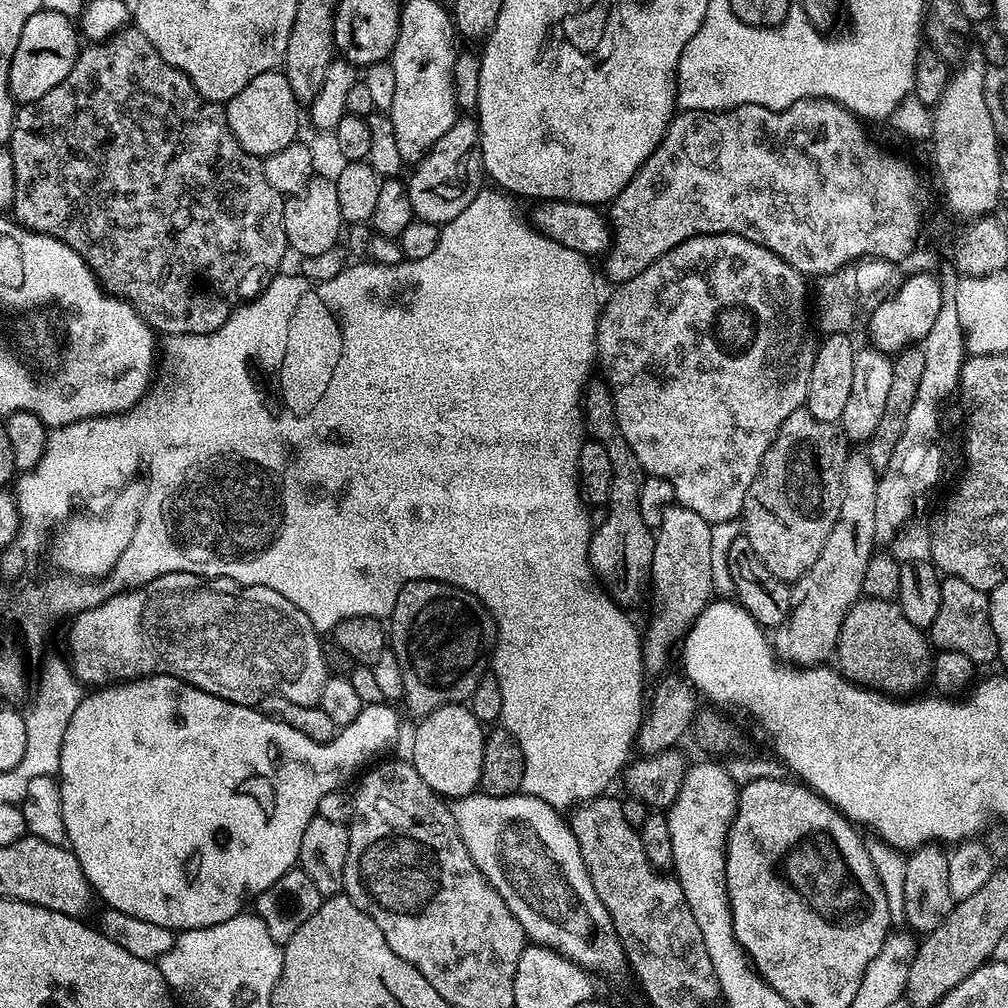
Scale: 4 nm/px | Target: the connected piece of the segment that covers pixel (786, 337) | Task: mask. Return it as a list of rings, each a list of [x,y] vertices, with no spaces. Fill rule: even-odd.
[[[719,232],[713,236],[695,236],[658,258],[642,274],[627,280],[625,284],[613,287],[596,327],[596,355],[598,368],[602,373],[616,407],[616,421],[622,430],[622,438],[634,450],[634,458],[644,467],[645,473],[658,478],[666,478],[674,486],[675,503],[702,514],[709,524],[735,520],[743,513],[746,494],[750,482],[756,480],[762,466],[766,450],[774,442],[782,422],[794,414],[794,410],[805,407],[808,398],[810,370],[814,366],[816,344],[808,341],[804,333],[804,280],[797,268],[792,268],[782,258],[778,258],[760,242],[750,242],[729,232]]]

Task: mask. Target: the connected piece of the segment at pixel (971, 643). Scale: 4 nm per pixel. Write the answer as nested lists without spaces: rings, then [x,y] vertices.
[[[944,576],[940,582],[942,602],[938,602],[938,618],[934,618],[930,629],[930,640],[939,651],[966,654],[973,665],[988,664],[999,657],[998,638],[990,622],[989,593],[962,582],[962,578]]]

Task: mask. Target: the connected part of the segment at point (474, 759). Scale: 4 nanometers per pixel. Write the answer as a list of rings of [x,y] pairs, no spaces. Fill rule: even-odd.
[[[447,704],[419,721],[412,736],[410,763],[422,774],[422,782],[441,798],[471,796],[479,789],[484,753],[485,725],[464,704]]]

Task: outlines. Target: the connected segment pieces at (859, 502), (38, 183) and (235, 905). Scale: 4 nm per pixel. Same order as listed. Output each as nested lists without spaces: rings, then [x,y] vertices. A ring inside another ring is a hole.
[[[849,451],[842,470],[842,506],[838,510],[838,522],[834,522],[834,530],[830,530],[826,546],[822,546],[822,554],[818,554],[814,566],[810,566],[804,577],[791,585],[792,609],[786,622],[774,632],[774,647],[782,660],[794,666],[820,666],[833,659],[844,616],[855,600],[861,599],[867,563],[878,548],[874,522],[874,501],[877,498],[878,469],[870,462],[867,451]]]
[[[125,26],[115,36],[109,36],[103,42],[89,43],[84,47],[79,49],[70,74],[66,74],[66,78],[62,78],[62,82],[58,82],[58,86],[54,86],[54,90],[46,90],[46,94],[42,94],[42,98],[38,98],[29,104],[19,105],[16,109],[16,121],[12,127],[10,141],[12,157],[14,158],[14,202],[10,209],[11,215],[17,224],[23,224],[25,228],[31,228],[33,232],[43,232],[45,236],[52,236],[55,240],[61,240],[63,244],[70,246],[70,250],[74,250],[87,262],[88,269],[94,273],[101,285],[109,293],[128,301],[135,308],[137,314],[146,321],[148,327],[157,333],[169,332],[169,337],[175,338],[177,336],[205,336],[211,332],[217,332],[226,322],[226,318],[230,318],[230,314],[234,309],[247,301],[256,299],[260,291],[281,271],[280,263],[283,262],[284,255],[289,255],[290,252],[288,239],[286,238],[286,218],[284,217],[285,197],[278,190],[274,190],[274,186],[270,186],[270,181],[266,178],[263,159],[259,156],[251,156],[240,145],[238,138],[234,138],[234,134],[228,125],[228,114],[225,105],[215,100],[207,100],[192,85],[190,78],[186,78],[186,74],[182,74],[177,68],[170,66],[170,62],[166,62],[166,58],[162,58],[162,54],[158,54],[158,50],[154,50],[154,46],[150,46],[150,38],[146,38],[146,34],[142,34],[135,26]]]
[[[143,676],[140,680],[125,680],[111,686],[100,686],[89,692],[92,692],[89,696],[88,693],[81,695],[78,710],[74,710],[70,717],[60,755],[58,783],[67,847],[78,858],[93,893],[99,899],[101,896],[108,908],[173,930],[205,928],[241,915],[245,911],[244,903],[247,900],[248,903],[255,901],[262,894],[262,890],[274,886],[274,882],[278,882],[282,874],[297,867],[302,834],[316,817],[318,802],[322,802],[323,796],[341,791],[345,787],[344,783],[352,775],[355,777],[369,763],[367,760],[371,756],[376,756],[383,748],[390,747],[400,736],[400,716],[392,709],[395,707],[384,702],[365,706],[358,718],[354,718],[354,722],[339,729],[333,740],[323,744],[314,742],[314,738],[306,738],[306,734],[294,730],[294,726],[286,726],[280,720],[273,720],[255,707],[226,702],[173,676]]]

